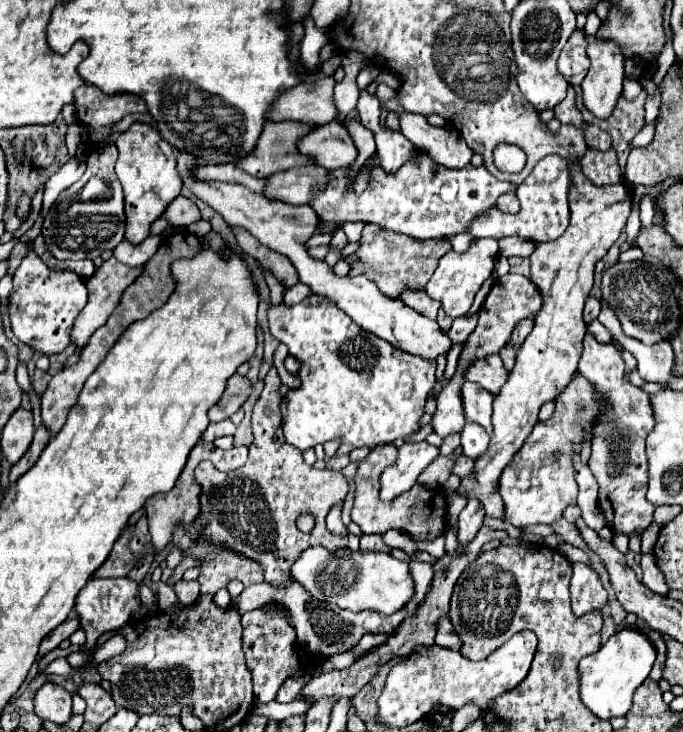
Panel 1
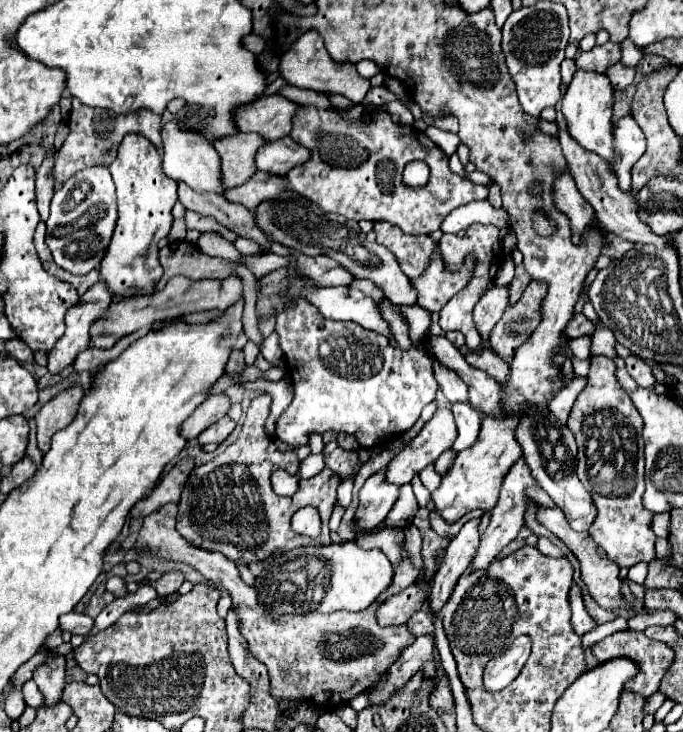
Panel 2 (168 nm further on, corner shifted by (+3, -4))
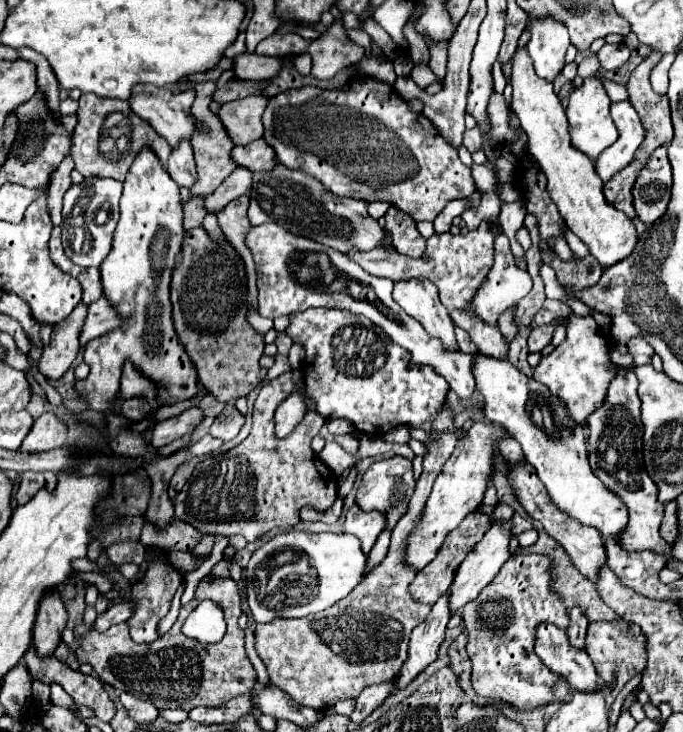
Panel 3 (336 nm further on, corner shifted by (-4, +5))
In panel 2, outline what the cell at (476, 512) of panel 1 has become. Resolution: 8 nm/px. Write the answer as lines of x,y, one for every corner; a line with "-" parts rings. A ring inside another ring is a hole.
478,518
468,520
460,528
460,532
450,540
442,566
438,568
438,572
432,580
432,594
430,594
432,612
440,612
440,608
452,594
452,588
456,586
458,578
470,568
474,554
478,550
478,540
480,540
478,522
480,522

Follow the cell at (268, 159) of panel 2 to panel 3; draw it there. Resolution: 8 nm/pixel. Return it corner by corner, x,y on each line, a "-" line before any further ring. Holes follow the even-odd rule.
257,139
245,147
233,147
231,159
239,167
245,167
249,171
259,171
275,163
275,151
263,139

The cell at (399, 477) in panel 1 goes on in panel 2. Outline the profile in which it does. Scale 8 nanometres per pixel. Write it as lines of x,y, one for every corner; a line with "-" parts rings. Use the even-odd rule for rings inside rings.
386,470
372,474
360,490
360,506
356,512
356,522
352,526
354,536
358,538
360,530
376,528
392,510
398,498
398,486
386,480

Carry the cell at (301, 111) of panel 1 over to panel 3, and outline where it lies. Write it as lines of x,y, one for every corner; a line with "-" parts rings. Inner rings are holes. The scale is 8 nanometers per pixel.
245,97
243,101
233,101
233,103
221,105
221,109
217,111
217,117
235,145
247,145
255,139
261,139
261,135
263,135
261,115
263,115
265,105
267,105
267,97

